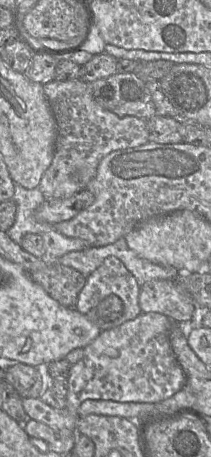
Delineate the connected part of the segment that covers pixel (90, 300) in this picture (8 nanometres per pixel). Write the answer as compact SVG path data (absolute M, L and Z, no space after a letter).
M110 256L88 276L78 295L75 308L101 331L113 329L142 313L139 306L140 290L141 286L124 264L116 257Z

